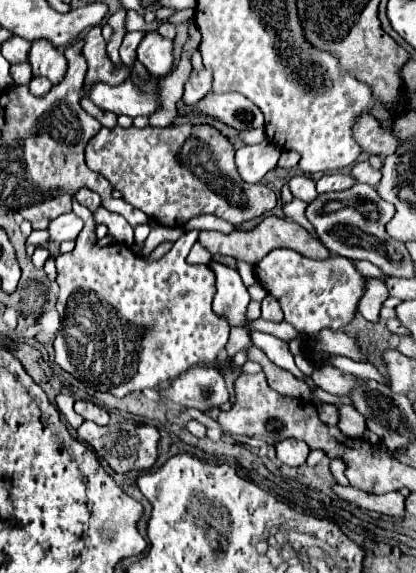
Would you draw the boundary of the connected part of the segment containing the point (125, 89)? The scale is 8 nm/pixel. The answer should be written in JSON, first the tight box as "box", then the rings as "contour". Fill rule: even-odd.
{"box":[83,80,157,118],"contour":[[[131,80],[119,86],[107,86],[105,82],[97,82],[95,86],[85,86],[83,94],[103,110],[127,114],[131,118],[149,116],[151,112],[155,112],[157,106],[157,98],[139,92]]]}

